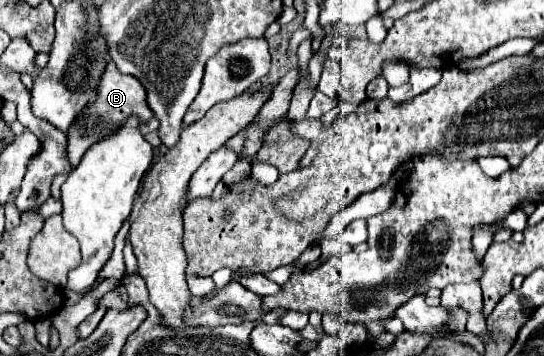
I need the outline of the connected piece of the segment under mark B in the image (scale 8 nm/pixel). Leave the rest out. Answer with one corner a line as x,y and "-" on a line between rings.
106,61
106,69
100,77
100,83
96,87
96,101
92,105
88,105
72,123
72,127
66,131
68,137
68,145
66,145
66,153
68,153
68,161
72,165
72,169
80,163
82,155
100,139
112,135
114,131
118,131
122,127
122,123
128,117
136,117
140,121
140,133
146,135
150,131
156,131
158,123
156,117
152,115
152,111
148,111
146,105
146,95
144,95
144,87
136,77
130,75
120,75
116,71
116,65
112,61

